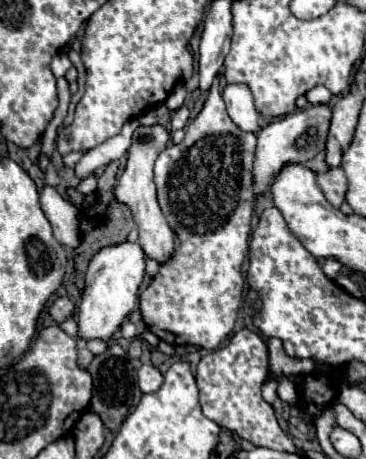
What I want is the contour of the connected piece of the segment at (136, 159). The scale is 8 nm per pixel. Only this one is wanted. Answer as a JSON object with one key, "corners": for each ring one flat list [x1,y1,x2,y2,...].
{"corners":[[155,124,155,126,139,126,133,134,133,144,127,150,127,166,117,182,115,194,117,200,127,204,133,212,133,218,137,222,139,228,139,244,143,246,145,254,149,258,155,258,157,262,165,262,171,252,173,252,173,244,175,244,175,234,171,230,171,226,165,220,165,214,161,212,159,204,157,204,157,194,155,194,155,182,153,182,153,164,155,158,159,156,159,152,163,152,169,144,169,132]]}

